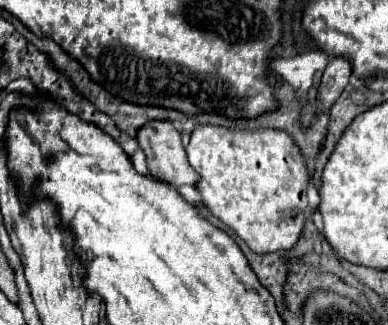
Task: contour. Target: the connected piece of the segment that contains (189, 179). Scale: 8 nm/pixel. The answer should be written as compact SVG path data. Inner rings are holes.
M150 121L150 125L138 129L136 139L146 153L146 165L154 177L176 185L196 185L198 173L190 169L180 133L170 121Z

